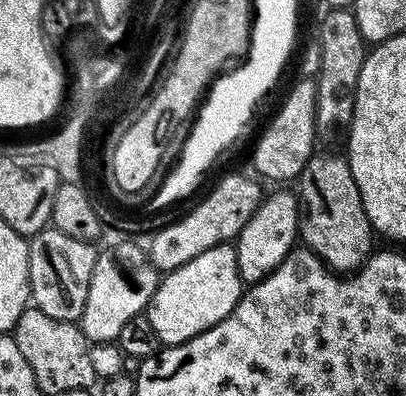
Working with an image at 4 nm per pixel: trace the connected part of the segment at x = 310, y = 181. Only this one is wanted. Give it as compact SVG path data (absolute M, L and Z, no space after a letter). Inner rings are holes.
M345 155L311 156L296 181L296 195L301 212L298 218L301 243L316 253L327 268L339 274L350 274L360 268L364 256L354 250L373 249L376 233L364 210L364 202L354 181L349 159ZM314 224L318 224L318 237L314 237Z

